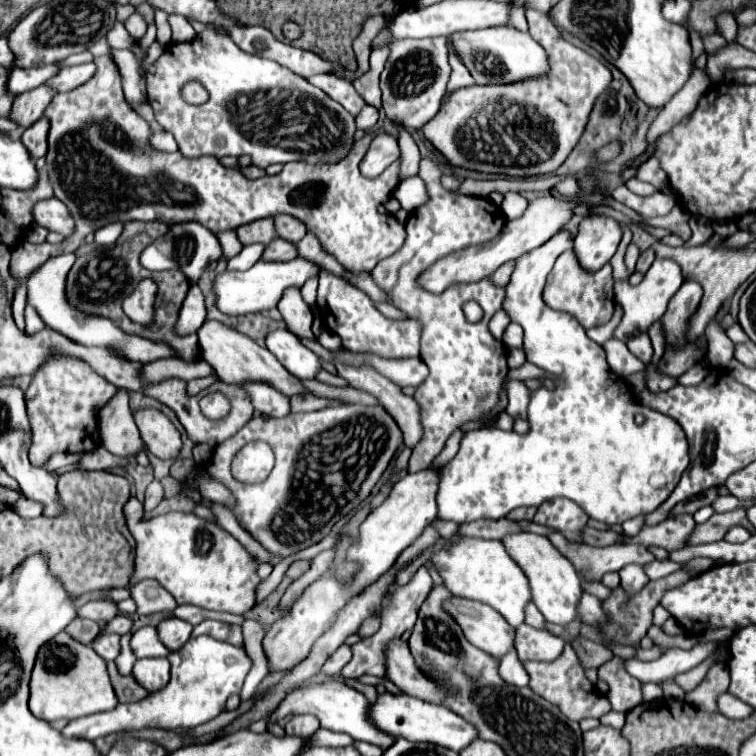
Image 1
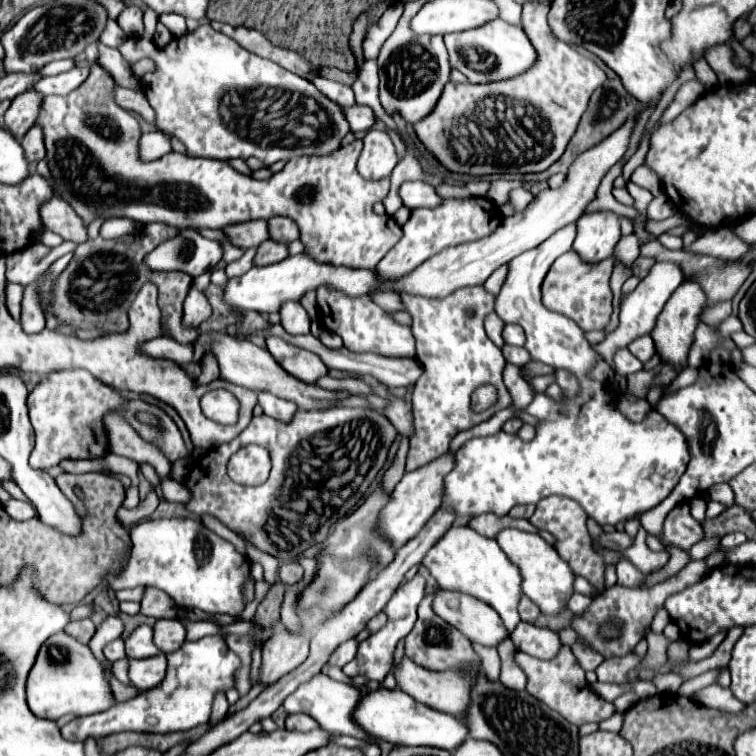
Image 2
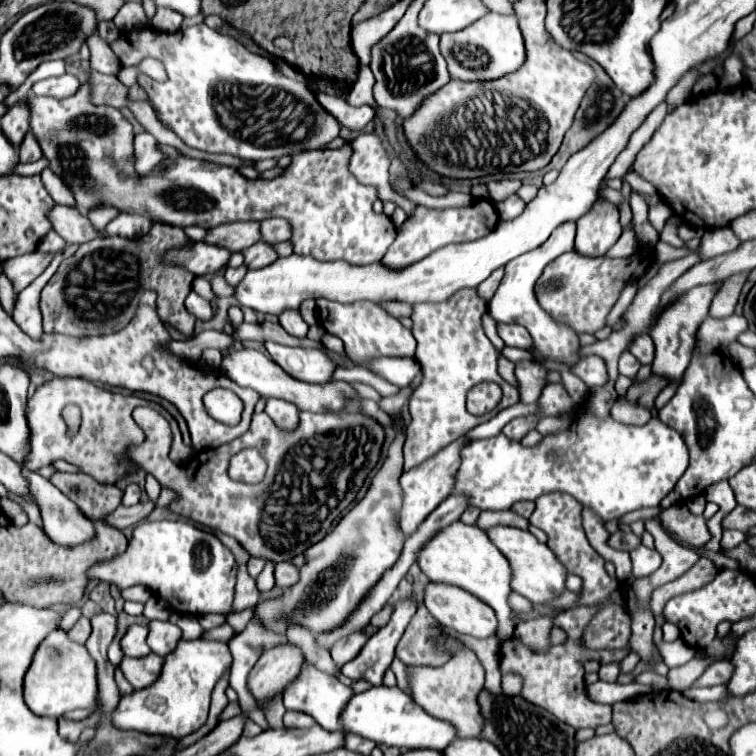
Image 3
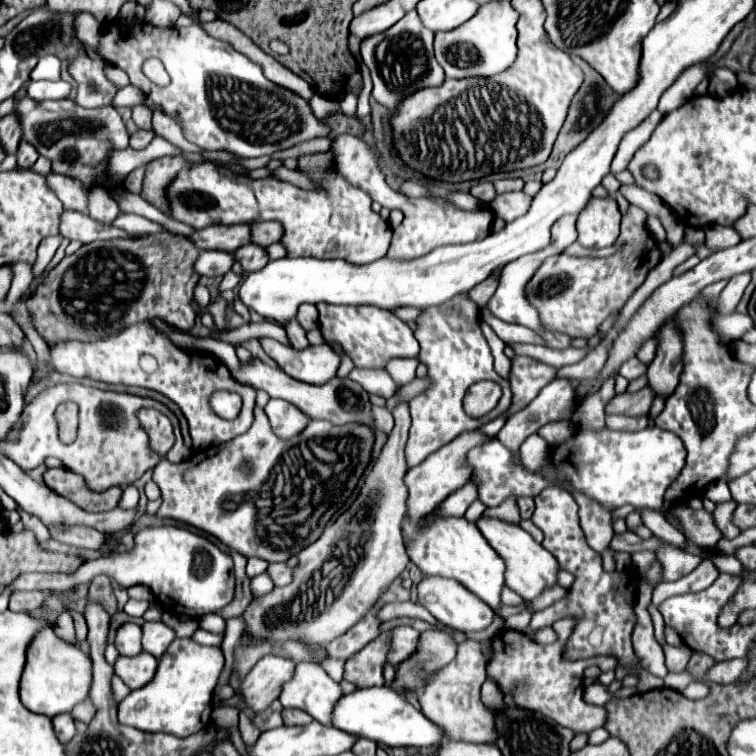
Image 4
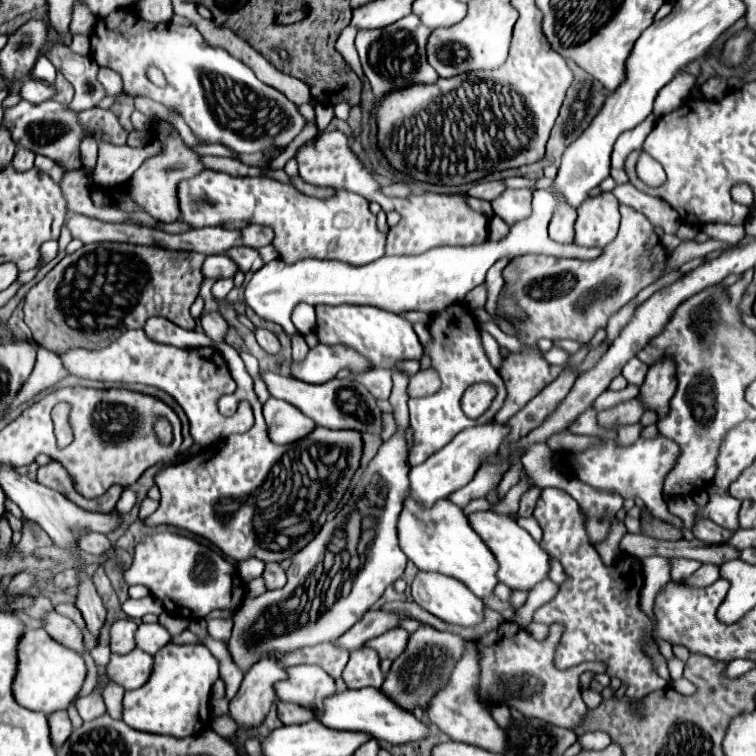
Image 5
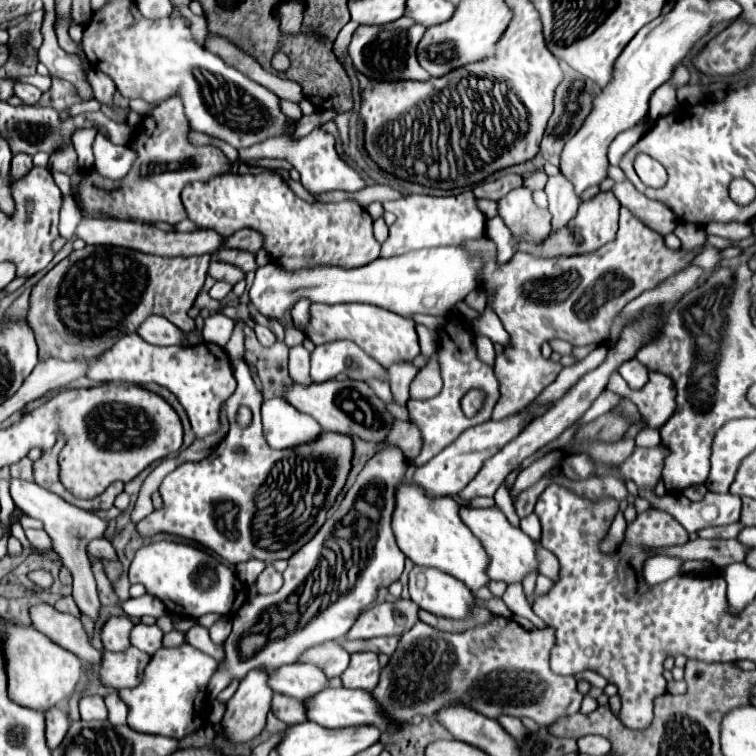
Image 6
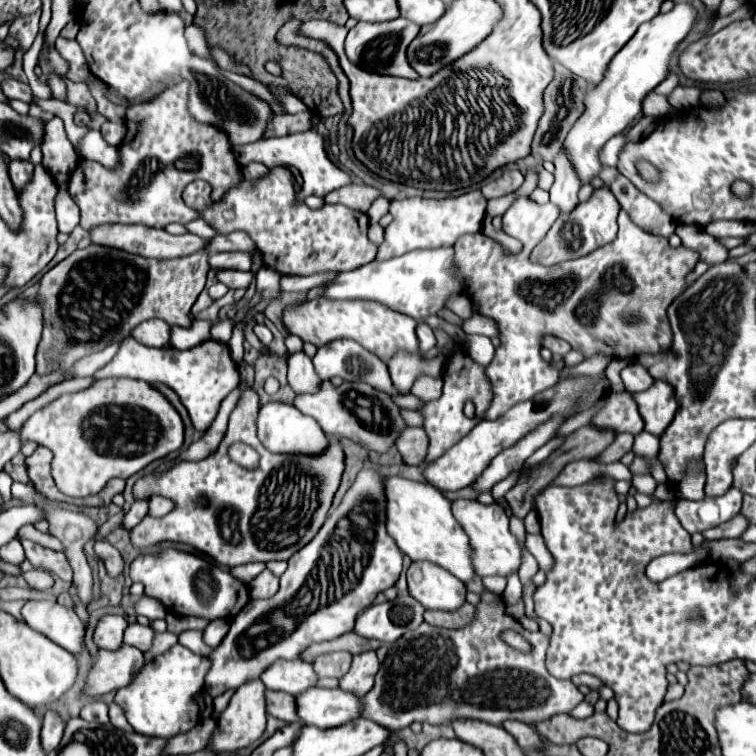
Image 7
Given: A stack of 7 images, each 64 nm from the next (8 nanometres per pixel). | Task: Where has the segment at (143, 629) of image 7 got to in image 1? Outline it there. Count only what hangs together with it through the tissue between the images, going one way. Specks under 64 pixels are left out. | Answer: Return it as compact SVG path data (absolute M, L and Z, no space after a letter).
M172 616L172 618L168 618L168 620L162 620L162 622L156 626L156 630L158 630L160 642L162 642L170 652L174 652L174 650L180 650L182 644L190 638L190 634L192 634L192 624L186 622L186 620L180 620L180 618L176 618L176 616Z

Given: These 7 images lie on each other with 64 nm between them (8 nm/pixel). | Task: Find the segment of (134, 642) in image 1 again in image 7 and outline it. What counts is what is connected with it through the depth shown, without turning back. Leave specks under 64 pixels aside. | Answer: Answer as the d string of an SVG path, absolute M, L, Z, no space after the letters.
M108 614L98 622L98 626L94 630L94 642L98 644L98 648L118 650L124 642L124 630L126 628L128 628L128 622L124 616Z

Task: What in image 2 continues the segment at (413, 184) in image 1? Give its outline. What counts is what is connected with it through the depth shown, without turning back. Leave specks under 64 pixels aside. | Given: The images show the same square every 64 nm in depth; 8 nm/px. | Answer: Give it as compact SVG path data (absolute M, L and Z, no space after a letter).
M420 180L404 182L400 186L398 194L400 194L404 206L410 208L410 210L414 210L416 206L430 206L430 208L434 208L436 204L440 204L440 198L438 198L434 186L430 186L426 182L420 182Z

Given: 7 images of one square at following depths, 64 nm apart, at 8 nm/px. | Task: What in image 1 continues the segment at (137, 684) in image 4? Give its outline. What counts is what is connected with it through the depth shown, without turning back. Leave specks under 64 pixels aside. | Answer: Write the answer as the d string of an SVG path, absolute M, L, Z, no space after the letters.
M146 658L138 660L132 670L134 678L148 692L158 692L170 680L170 662L166 658Z

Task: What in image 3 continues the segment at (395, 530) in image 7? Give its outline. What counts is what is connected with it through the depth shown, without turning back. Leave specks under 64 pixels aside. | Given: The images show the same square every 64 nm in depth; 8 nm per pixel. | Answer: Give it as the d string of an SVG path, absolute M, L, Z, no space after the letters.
M462 522L450 524L448 528L444 528L444 532L434 536L432 542L428 542L428 548L424 548L424 552L420 552L418 564L432 582L458 586L458 588L474 594L488 606L492 606L496 610L498 624L500 624L500 632L496 634L500 644L512 636L514 620L516 620L516 614L512 612L512 608L508 604L508 598L512 594L512 586L510 586L512 568L510 568L510 562L506 560L506 556L492 544L492 540L484 532L480 532L480 528L466 526Z

